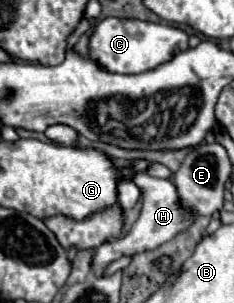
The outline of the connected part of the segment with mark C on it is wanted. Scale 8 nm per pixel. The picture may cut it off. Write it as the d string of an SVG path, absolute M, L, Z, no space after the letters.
M105 17L93 29L87 55L89 59L97 61L99 67L105 67L105 71L141 73L141 71L151 71L153 67L159 67L161 63L165 63L165 59L171 59L177 51L185 51L185 47L189 47L187 41L189 41L187 33L171 25L147 23L139 19Z

